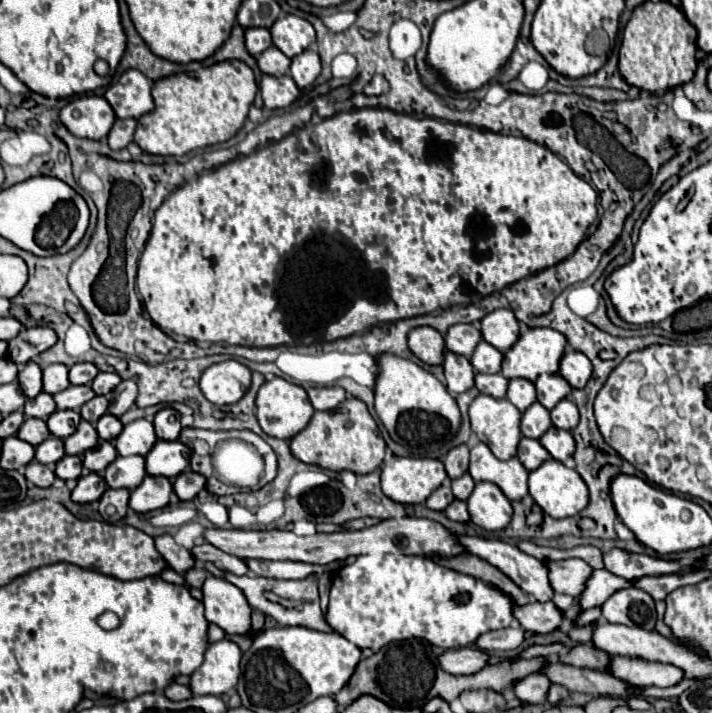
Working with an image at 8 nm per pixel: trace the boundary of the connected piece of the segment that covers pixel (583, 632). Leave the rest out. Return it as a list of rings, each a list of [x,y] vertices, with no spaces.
[[[588,624],[584,628],[568,628],[568,636],[574,640],[574,642],[590,642],[592,640],[592,632],[594,632],[594,624]]]

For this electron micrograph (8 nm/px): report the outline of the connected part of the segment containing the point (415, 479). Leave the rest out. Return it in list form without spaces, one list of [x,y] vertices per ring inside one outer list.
[[[392,456],[390,462],[382,466],[382,490],[384,494],[400,504],[420,504],[424,502],[444,480],[448,478],[446,468],[434,458],[402,458]]]

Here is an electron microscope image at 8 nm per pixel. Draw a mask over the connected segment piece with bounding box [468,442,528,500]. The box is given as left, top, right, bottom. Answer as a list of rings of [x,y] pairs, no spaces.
[[[476,444],[470,450],[470,476],[474,482],[496,484],[510,500],[520,500],[528,494],[528,470],[514,456],[510,460],[498,460],[486,444]]]

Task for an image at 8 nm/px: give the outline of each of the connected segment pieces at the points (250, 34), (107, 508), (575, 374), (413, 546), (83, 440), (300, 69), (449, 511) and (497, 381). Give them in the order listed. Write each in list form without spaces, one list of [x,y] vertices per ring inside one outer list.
[[[246,28],[246,48],[252,56],[258,56],[270,46],[272,46],[272,38],[266,28]]]
[[[108,488],[100,498],[100,510],[98,512],[108,522],[120,522],[128,512],[128,500],[130,500],[128,490]]]
[[[568,350],[560,360],[560,374],[572,388],[584,388],[592,376],[592,364],[582,352]]]
[[[390,518],[380,524],[364,530],[346,530],[336,534],[314,534],[314,536],[296,536],[286,530],[206,530],[204,540],[226,554],[238,556],[242,560],[258,558],[258,560],[300,560],[308,564],[330,564],[336,560],[344,560],[348,556],[362,554],[416,554],[416,556],[454,556],[464,552],[458,544],[456,534],[448,532],[442,524],[428,518]]]
[[[82,420],[78,424],[78,430],[64,440],[64,448],[66,448],[66,454],[78,454],[78,456],[82,456],[90,448],[96,448],[98,440],[100,438],[98,438],[96,428],[90,422]]]
[[[308,48],[302,54],[294,56],[292,66],[290,66],[290,76],[294,78],[298,88],[310,86],[320,76],[320,56],[318,56],[318,52]]]
[[[454,500],[446,510],[444,514],[450,518],[450,520],[458,520],[458,522],[468,522],[468,510],[466,510],[466,502],[462,500]]]
[[[476,372],[476,384],[474,384],[482,394],[494,396],[494,398],[504,398],[508,380],[498,372],[498,374],[482,374]]]

